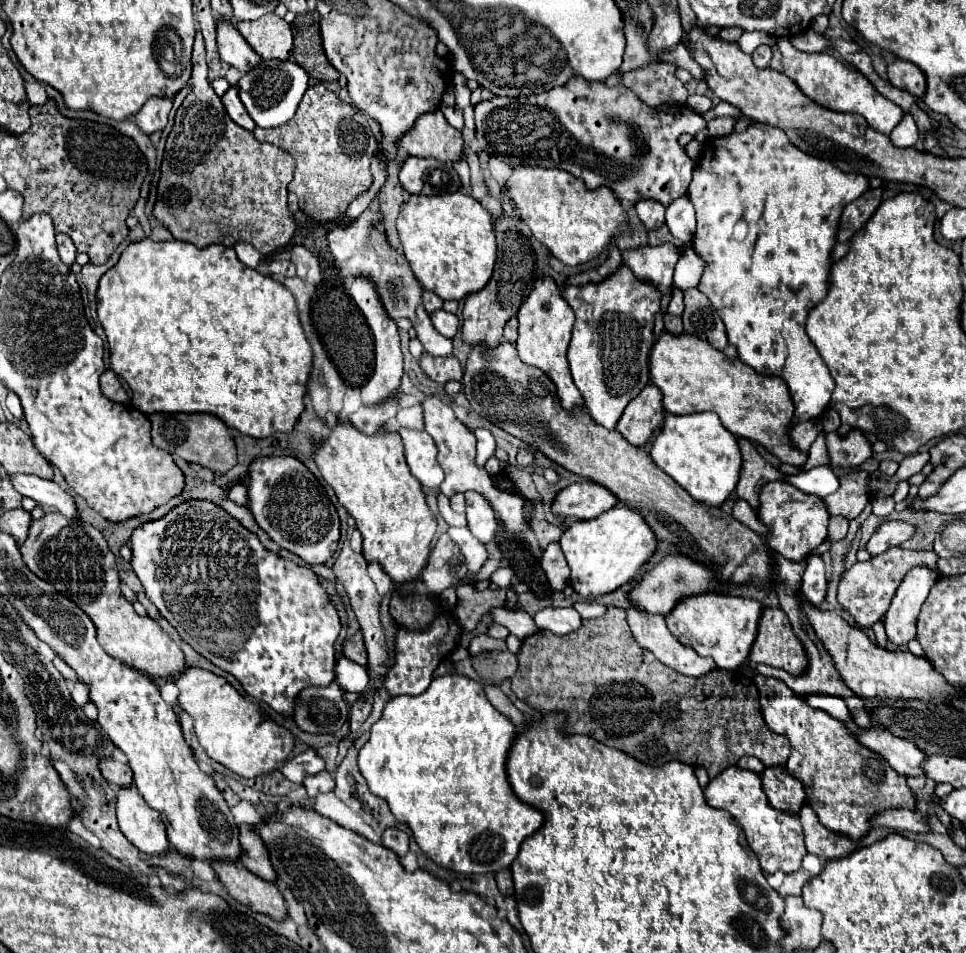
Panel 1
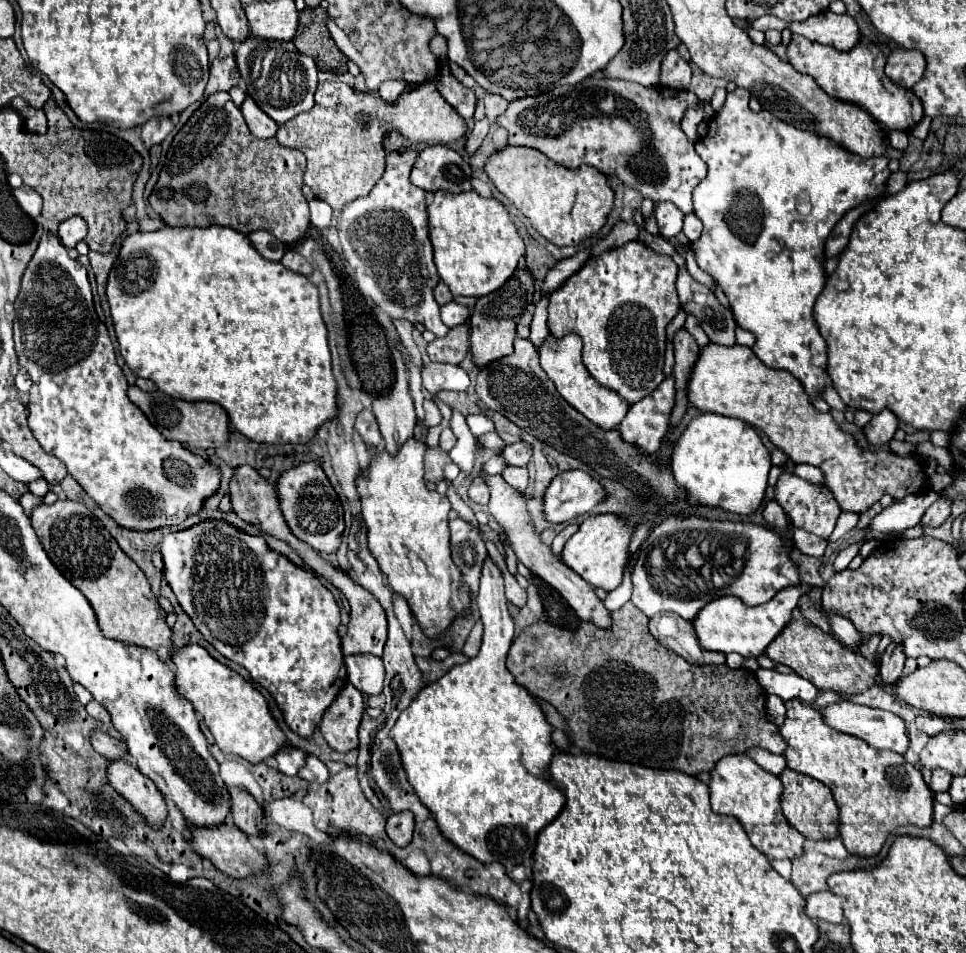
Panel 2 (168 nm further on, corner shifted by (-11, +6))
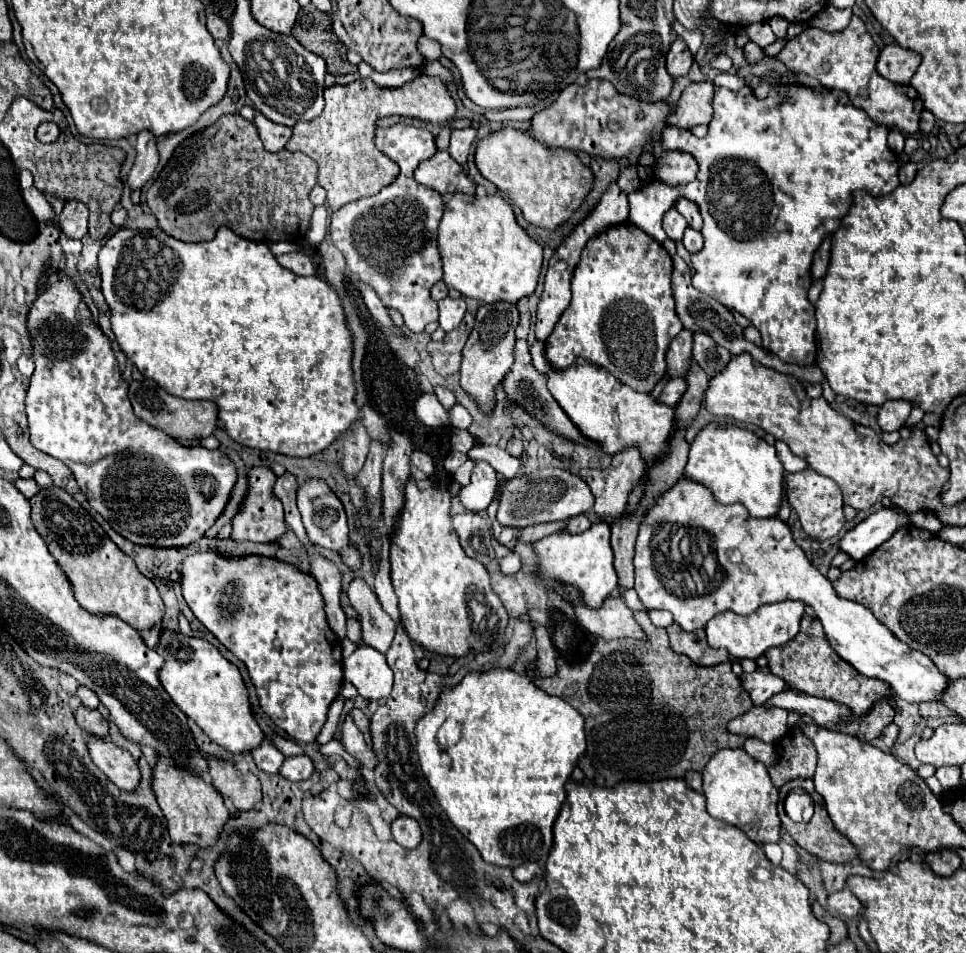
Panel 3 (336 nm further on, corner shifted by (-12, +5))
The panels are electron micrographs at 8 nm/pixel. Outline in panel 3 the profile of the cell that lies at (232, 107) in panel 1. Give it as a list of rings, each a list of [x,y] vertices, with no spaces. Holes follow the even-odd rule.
[[[255,112],[255,118],[253,118],[253,124],[257,126],[257,132],[259,132],[259,138],[263,142],[263,146],[269,150],[269,152],[279,152],[285,148],[287,140],[291,138],[291,128],[287,126],[281,126],[281,124],[275,124],[271,120],[267,120],[263,114]]]

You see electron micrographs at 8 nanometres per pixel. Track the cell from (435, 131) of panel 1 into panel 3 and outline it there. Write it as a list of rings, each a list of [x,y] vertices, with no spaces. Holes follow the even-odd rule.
[[[425,74],[395,90],[379,88],[371,80],[357,80],[347,86],[329,86],[325,88],[323,96],[325,110],[311,122],[295,124],[293,136],[287,142],[287,150],[303,152],[317,162],[317,184],[327,190],[327,206],[331,210],[337,210],[343,204],[365,196],[373,196],[397,178],[399,168],[395,162],[375,146],[375,130],[379,118],[397,114],[443,126],[451,122],[457,112],[455,100],[449,96],[449,90],[443,86],[443,82]]]

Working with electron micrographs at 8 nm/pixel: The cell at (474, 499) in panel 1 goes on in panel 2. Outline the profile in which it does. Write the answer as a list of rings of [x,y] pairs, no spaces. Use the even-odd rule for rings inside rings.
[[[478,475],[472,479],[470,483],[470,489],[468,489],[468,497],[478,503],[478,505],[488,505],[488,499],[490,499],[490,489],[486,485],[486,481]]]

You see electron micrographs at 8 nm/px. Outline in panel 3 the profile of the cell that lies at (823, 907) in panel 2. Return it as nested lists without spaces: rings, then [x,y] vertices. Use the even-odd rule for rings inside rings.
[[[845,888],[845,890],[839,890],[827,898],[827,908],[839,912],[841,916],[855,918],[861,910],[861,902],[849,892],[849,888]]]

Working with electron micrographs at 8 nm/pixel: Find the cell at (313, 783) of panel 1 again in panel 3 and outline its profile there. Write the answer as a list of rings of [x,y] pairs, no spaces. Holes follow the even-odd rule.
[[[307,754],[295,756],[295,758],[287,758],[281,766],[281,776],[291,780],[291,782],[299,782],[299,780],[307,780],[311,778],[311,774],[315,772],[315,764]]]

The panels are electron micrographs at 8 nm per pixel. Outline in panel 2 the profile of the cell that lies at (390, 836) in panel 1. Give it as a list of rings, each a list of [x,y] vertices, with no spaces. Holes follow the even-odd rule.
[[[410,811],[394,813],[386,819],[386,833],[398,847],[406,847],[412,841],[412,831],[414,831],[414,815],[410,815]]]

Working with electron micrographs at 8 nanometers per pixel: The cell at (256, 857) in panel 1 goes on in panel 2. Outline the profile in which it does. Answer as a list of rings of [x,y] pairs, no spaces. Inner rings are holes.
[[[232,787],[230,789],[230,813],[234,819],[234,825],[240,827],[246,833],[254,833],[260,837],[262,833],[262,819],[264,819],[264,809],[262,805],[244,789],[240,787]]]

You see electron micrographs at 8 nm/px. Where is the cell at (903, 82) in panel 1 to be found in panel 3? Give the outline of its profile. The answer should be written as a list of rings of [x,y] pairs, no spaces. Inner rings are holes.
[[[889,44],[879,54],[877,72],[895,84],[907,84],[911,76],[917,72],[919,64],[921,56],[917,52],[905,50],[897,44]]]

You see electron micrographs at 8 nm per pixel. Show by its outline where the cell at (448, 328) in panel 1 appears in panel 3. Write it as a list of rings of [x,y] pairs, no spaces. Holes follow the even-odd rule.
[[[447,296],[447,300],[441,300],[439,302],[439,326],[449,332],[449,330],[455,330],[457,324],[463,320],[467,308],[465,308],[465,300],[459,298],[459,300],[453,300]]]

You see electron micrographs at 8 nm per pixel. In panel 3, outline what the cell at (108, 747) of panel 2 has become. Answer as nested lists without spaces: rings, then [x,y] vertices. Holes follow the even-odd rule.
[[[79,706],[75,710],[75,720],[87,734],[97,736],[97,738],[109,738],[109,724],[97,710],[89,710],[85,706]]]

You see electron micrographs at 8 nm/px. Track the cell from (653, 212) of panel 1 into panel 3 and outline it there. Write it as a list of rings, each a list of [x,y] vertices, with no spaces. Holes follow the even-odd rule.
[[[671,208],[671,210],[665,212],[665,216],[663,216],[663,230],[667,232],[667,236],[671,240],[679,242],[683,238],[685,228],[687,228],[687,220],[675,208]]]

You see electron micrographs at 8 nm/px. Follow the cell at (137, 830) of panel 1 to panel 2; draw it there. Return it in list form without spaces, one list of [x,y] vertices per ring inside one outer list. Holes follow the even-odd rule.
[[[124,759],[108,761],[106,773],[110,785],[122,797],[126,797],[134,805],[134,809],[146,817],[146,821],[152,827],[160,827],[164,823],[168,815],[164,797],[148,777],[144,777],[134,765],[126,763]]]

